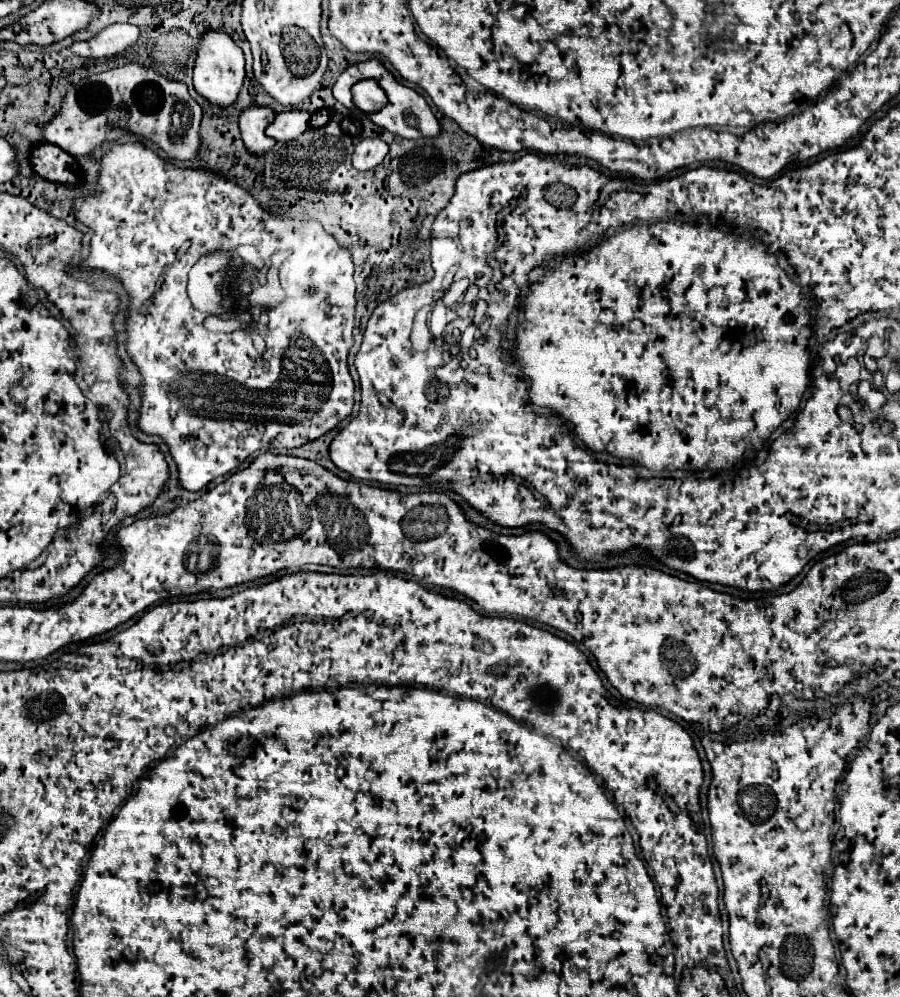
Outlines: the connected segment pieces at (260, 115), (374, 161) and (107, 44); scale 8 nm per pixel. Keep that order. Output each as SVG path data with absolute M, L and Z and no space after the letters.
M253 106L249 110L243 110L243 114L239 116L239 128L247 152L263 154L275 146L275 140L265 136L265 128L273 122L273 118L275 114L271 108Z
M365 138L353 152L353 166L357 170L373 170L387 154L387 144L381 138Z
M113 24L85 42L73 42L71 52L85 58L109 58L123 54L139 38L139 28L133 24Z

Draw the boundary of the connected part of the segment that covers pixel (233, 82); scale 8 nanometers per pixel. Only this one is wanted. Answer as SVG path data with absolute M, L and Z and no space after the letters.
M207 32L197 50L195 70L193 70L193 86L195 90L219 108L227 108L235 104L245 80L245 60L241 48L223 32Z

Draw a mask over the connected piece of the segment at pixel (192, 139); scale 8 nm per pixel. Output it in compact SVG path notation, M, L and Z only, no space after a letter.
M131 62L101 74L93 74L69 90L61 112L45 126L45 140L79 158L93 154L93 150L101 144L115 142L131 132L151 140L167 156L183 162L199 154L199 124L201 106L189 96L183 82L171 82L151 68Z

